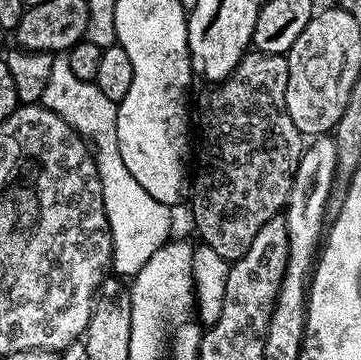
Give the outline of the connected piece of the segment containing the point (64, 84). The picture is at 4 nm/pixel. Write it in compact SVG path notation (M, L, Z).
M66 53L55 55L53 73L49 73L49 85L45 85L45 93L41 100L42 106L55 111L71 128L82 135L93 148L95 164L101 181L101 193L105 205L105 217L111 230L111 265L114 274L119 277L134 277L172 238L172 208L166 207L161 201L153 201L141 185L125 169L125 161L121 161L121 153L117 149L117 105L97 89L95 83L81 81L69 69L69 57Z

